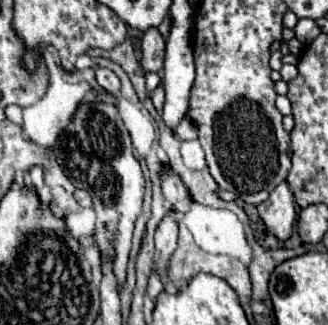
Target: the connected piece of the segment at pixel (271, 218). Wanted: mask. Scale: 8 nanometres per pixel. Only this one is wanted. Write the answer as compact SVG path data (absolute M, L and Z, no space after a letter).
M286 180L270 192L266 202L258 204L258 214L274 236L278 236L280 240L290 238L296 220L296 202Z

